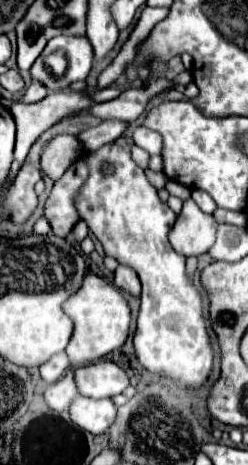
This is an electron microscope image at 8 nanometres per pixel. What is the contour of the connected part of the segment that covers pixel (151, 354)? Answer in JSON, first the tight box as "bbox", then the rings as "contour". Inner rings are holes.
{"bbox":[74,136,212,388],"contour":[[[120,136],[118,140],[100,146],[94,152],[84,152],[80,158],[86,158],[86,166],[90,166],[90,174],[82,190],[78,190],[78,198],[74,206],[78,206],[80,218],[88,224],[90,232],[100,240],[104,254],[116,258],[120,264],[126,264],[136,270],[142,282],[142,304],[138,314],[138,328],[134,334],[134,348],[140,364],[152,374],[162,374],[170,380],[176,380],[182,388],[200,388],[212,370],[212,348],[206,332],[206,322],[202,316],[202,300],[198,290],[186,280],[186,258],[176,254],[168,242],[168,232],[176,220],[176,214],[160,200],[158,190],[148,182],[144,170],[136,166],[130,158],[132,138]],[[102,162],[114,162],[114,174],[104,176],[98,168]]]}

